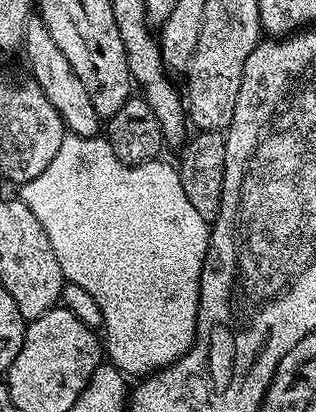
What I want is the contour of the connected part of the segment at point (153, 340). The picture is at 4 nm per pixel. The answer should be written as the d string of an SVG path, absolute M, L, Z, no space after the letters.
M67 134L63 138L63 146L59 146L59 154L55 154L55 158L51 158L51 166L47 166L47 170L43 170L43 174L39 174L39 178L31 178L31 182L20 185L19 198L24 204L29 207L31 214L35 214L35 218L39 218L39 222L43 226L43 230L47 234L47 238L51 242L51 250L55 250L55 258L59 258L59 266L63 270L66 281L70 285L73 284L77 288L82 288L91 299L97 303L97 308L101 311L101 320L105 323L105 336L103 332L103 352L107 357L108 363L113 367L118 368L119 371L124 372L126 377L144 378L154 372L160 372L161 369L167 367L168 364L173 364L189 347L193 344L193 339L197 336L197 311L199 310L199 298L201 297L201 271L203 270L203 262L205 261L205 255L209 249L209 233L211 231L210 221L203 218L203 214L199 214L199 210L195 210L195 206L191 206L191 202L187 199L187 194L183 190L183 182L181 181L180 171L176 167L173 168L169 164L164 164L164 159L158 158L155 160L148 160L146 164L125 164L115 154L115 150L109 145L108 139L102 138L100 135L96 136L74 136Z

